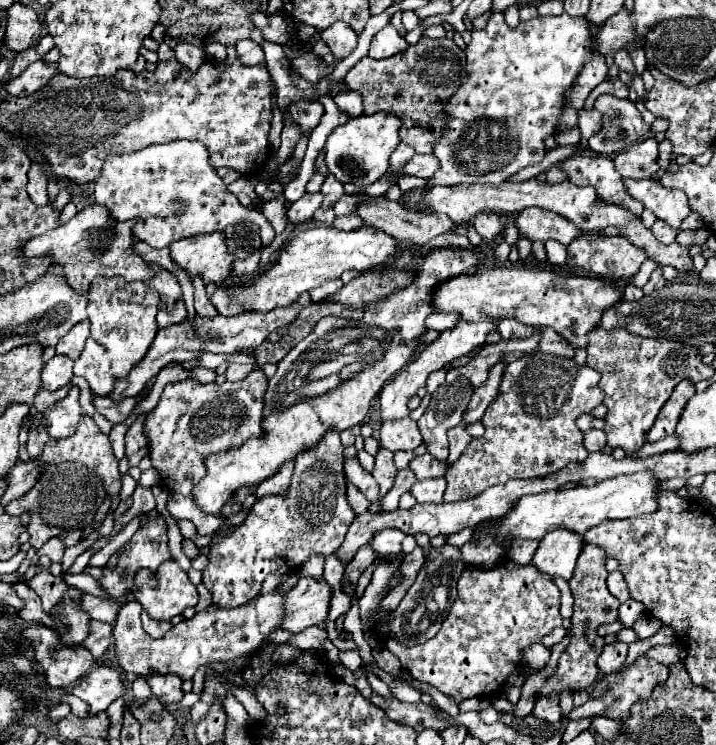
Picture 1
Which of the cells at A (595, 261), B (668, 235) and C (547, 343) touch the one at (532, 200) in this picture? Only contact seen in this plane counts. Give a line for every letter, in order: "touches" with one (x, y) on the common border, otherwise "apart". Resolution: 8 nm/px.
A: touches (634, 244)
B: touches (658, 240)
C: apart

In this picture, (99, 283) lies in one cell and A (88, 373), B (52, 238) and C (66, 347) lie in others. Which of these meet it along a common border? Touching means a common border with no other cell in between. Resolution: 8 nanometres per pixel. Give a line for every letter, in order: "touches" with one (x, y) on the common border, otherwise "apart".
A: touches (105, 356)
B: touches (104, 275)
C: touches (89, 327)

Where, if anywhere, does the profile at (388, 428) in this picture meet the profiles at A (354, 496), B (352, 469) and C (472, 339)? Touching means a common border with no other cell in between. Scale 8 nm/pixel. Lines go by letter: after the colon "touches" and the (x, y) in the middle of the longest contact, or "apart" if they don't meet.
A: apart
B: apart
C: touches (395, 418)

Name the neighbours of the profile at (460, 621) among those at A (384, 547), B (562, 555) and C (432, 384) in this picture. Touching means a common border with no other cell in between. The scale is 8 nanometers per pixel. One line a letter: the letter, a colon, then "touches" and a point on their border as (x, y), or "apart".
A: apart
B: touches (539, 570)
C: apart

